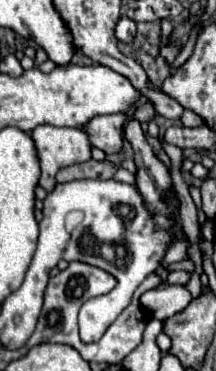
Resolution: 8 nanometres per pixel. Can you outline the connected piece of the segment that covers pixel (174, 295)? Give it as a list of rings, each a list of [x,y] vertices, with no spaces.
[[[165,285],[161,289],[151,289],[141,297],[141,305],[155,319],[169,319],[183,311],[193,301],[191,293],[183,285]]]

